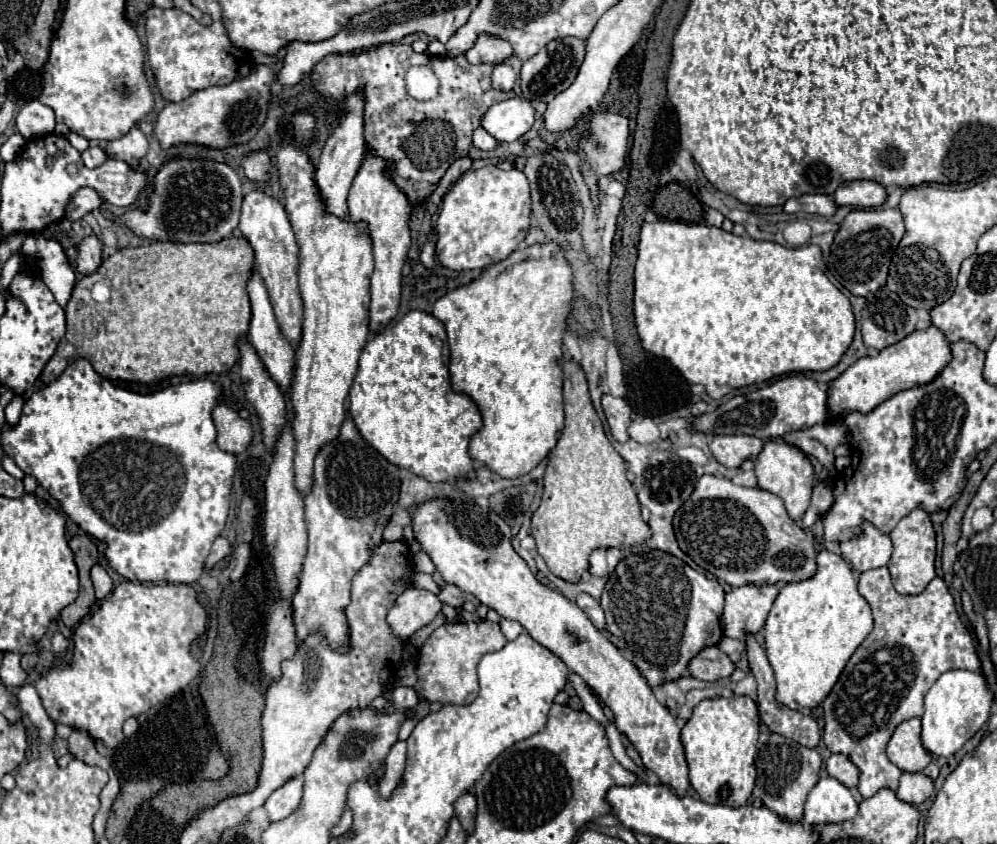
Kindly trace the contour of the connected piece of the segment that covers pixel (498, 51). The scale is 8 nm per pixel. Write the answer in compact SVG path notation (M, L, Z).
M479 35L475 45L465 53L467 61L471 63L489 63L499 65L507 61L513 55L513 49L507 41L491 37L491 35Z

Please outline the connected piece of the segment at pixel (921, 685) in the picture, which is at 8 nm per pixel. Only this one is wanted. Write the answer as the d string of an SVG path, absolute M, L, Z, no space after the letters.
M879 567L879 569L869 569L859 573L859 593L871 605L875 629L851 655L849 663L839 675L839 681L823 701L823 711L825 711L823 741L831 753L845 753L853 759L853 763L859 767L859 773L861 773L859 791L867 799L867 797L873 797L883 787L889 787L893 791L899 787L901 769L895 767L885 753L887 741L891 739L895 725L901 725L911 717L923 715L923 697L931 689L931 685L939 679L941 673L949 669L981 671L981 661L973 645L971 633L959 619L955 601L941 577L935 577L927 585L927 589L919 595L899 595L893 589L889 569Z

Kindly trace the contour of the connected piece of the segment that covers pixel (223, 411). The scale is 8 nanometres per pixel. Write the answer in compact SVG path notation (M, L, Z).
M217 405L213 409L213 423L217 429L217 445L227 453L243 453L251 443L253 431L249 421L241 419L237 411L227 405Z

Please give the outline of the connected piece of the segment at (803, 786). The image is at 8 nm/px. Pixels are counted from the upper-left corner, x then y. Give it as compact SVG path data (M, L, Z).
M773 733L767 745L763 745L757 753L755 767L757 767L757 787L761 789L761 801L767 809L779 813L781 817L789 821L801 821L803 817L803 805L807 799L807 793L813 789L813 785L819 781L821 771L821 757L817 749L809 749L799 745L797 741L791 741L783 735Z

